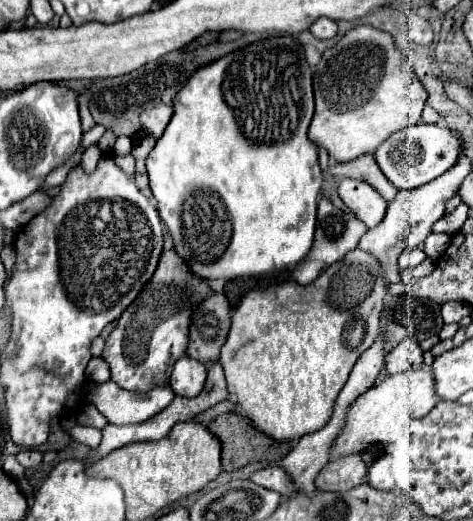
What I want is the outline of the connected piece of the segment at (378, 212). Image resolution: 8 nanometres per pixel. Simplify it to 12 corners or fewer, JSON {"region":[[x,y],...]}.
{"region":[[342,179],[338,195],[366,225],[382,221],[388,203],[364,181]]}

